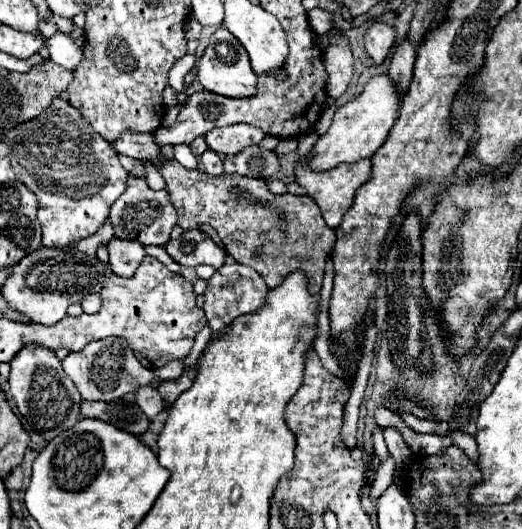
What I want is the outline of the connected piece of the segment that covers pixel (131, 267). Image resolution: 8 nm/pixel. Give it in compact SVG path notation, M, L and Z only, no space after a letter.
M111 238L107 244L109 250L109 266L119 276L131 276L139 262L145 258L145 246L131 240L119 240Z

